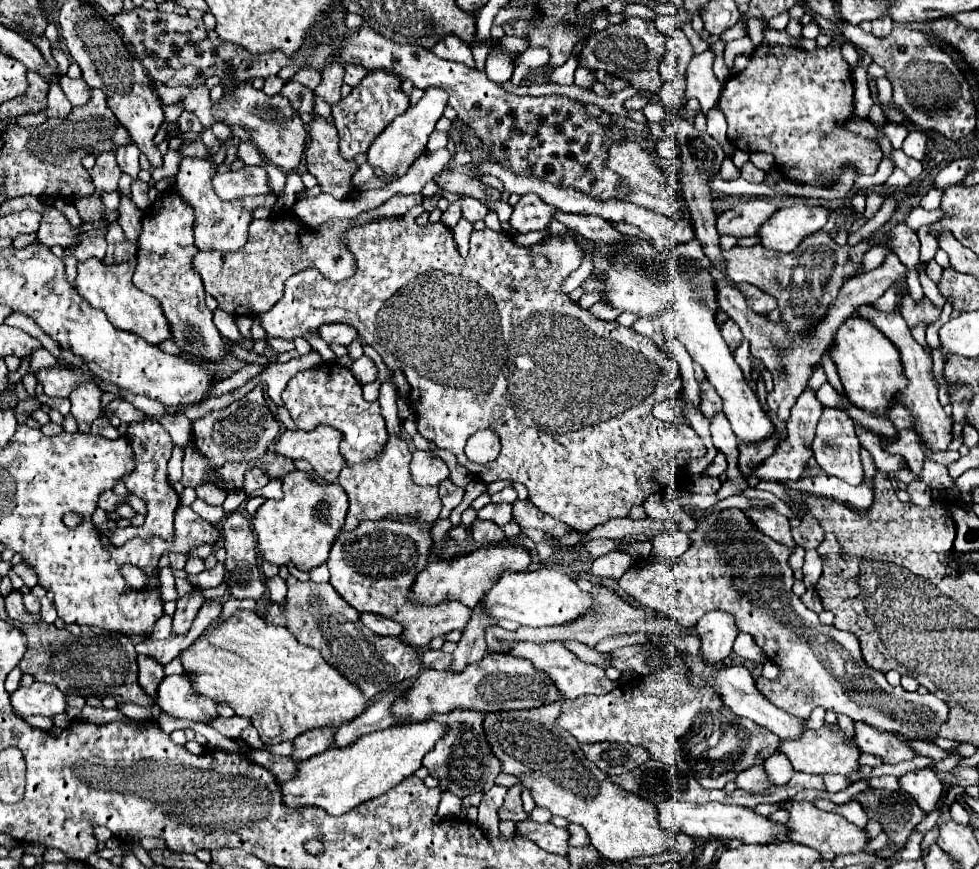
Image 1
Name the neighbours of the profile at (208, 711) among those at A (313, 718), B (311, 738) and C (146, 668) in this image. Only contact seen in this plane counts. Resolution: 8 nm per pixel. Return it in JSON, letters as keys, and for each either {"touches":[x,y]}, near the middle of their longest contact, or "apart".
{"A":{"touches":[196,690]},"B":"apart","C":{"touches":[157,686]}}

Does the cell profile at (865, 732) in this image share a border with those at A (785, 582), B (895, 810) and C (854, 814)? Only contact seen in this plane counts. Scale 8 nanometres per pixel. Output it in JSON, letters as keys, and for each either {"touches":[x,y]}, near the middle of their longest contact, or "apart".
{"A":{"touches":[881,730]},"B":"apart","C":"apart"}

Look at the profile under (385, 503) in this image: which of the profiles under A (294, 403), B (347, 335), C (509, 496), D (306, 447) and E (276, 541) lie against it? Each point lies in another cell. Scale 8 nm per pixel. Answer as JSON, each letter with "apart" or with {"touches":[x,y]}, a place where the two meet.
{"A":{"touches":[371,457]},"B":"apart","C":"apart","D":{"touches":[339,472]},"E":{"touches":[348,504]}}

